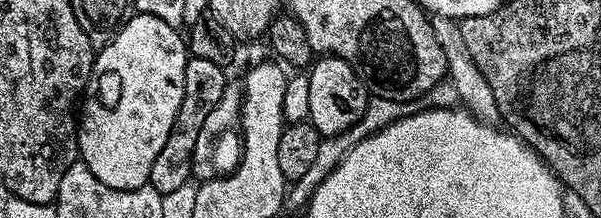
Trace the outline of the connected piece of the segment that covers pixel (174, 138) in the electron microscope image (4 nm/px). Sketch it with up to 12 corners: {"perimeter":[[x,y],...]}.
{"perimeter":[[187,57],[184,100],[152,164],[149,185],[167,194],[191,181],[208,112],[227,71]]}

